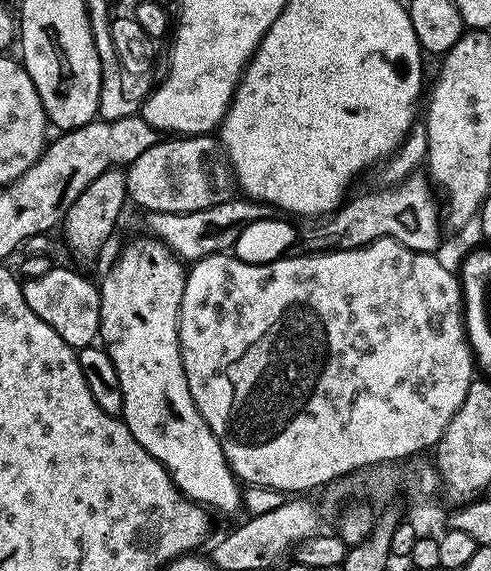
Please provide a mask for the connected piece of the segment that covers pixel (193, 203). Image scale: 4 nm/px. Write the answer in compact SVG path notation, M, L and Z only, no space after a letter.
M212 134L162 138L128 164L125 176L129 199L137 202L142 212L195 213L235 195L233 168Z

